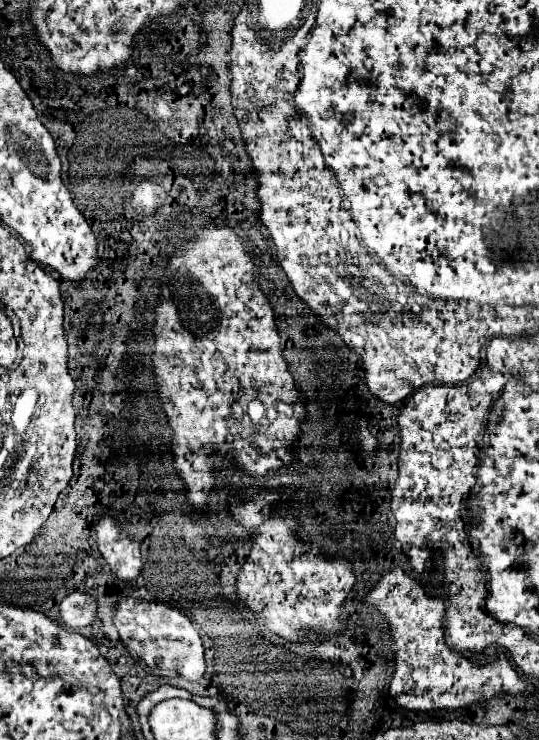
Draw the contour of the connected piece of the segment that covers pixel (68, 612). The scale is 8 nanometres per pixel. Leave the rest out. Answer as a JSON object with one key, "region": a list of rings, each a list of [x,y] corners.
{"region":[[[71,593],[59,605],[61,621],[69,629],[81,629],[81,627],[89,625],[95,619],[95,607],[97,605],[95,605],[95,599],[91,595]]]}

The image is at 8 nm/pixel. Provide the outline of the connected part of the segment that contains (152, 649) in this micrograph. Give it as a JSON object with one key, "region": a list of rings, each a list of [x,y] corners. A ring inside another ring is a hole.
{"region":[[[123,599],[117,605],[115,625],[121,641],[129,651],[133,651],[143,663],[149,667],[173,669],[187,681],[199,681],[205,673],[205,649],[201,635],[193,627],[191,619],[181,611],[165,605],[165,603],[149,603],[137,599]]]}

